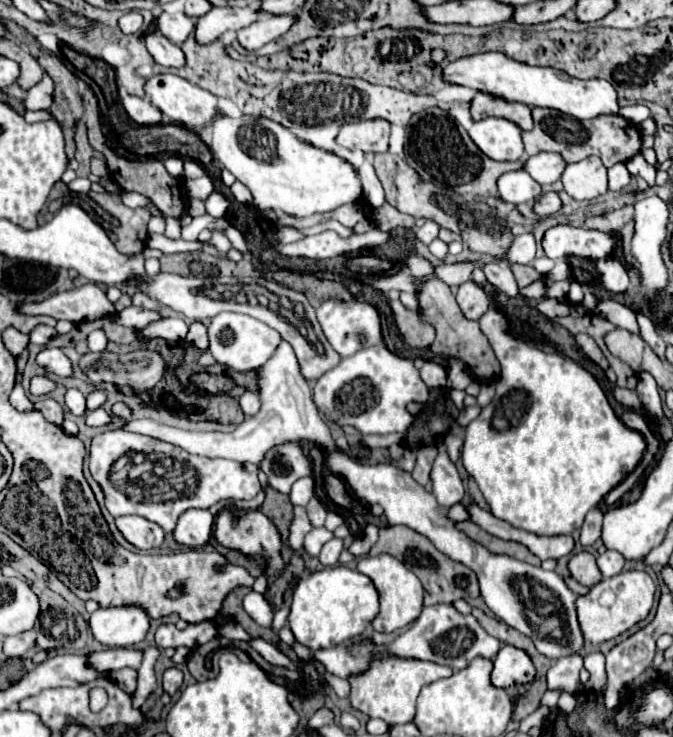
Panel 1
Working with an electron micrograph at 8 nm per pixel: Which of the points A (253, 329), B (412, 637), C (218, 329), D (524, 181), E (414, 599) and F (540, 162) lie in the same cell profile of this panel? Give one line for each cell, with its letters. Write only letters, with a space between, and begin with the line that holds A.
A C
B
D
E
F

